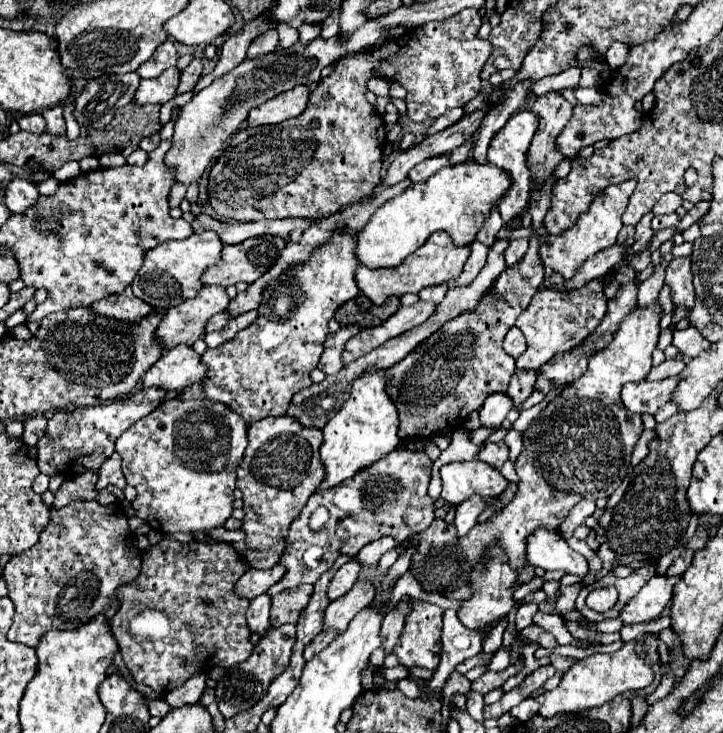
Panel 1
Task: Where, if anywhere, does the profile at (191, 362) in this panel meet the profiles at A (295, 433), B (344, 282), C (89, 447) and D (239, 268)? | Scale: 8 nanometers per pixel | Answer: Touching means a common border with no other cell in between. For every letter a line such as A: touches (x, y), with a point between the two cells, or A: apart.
A: apart
B: touches (204, 364)
C: touches (154, 385)
D: apart

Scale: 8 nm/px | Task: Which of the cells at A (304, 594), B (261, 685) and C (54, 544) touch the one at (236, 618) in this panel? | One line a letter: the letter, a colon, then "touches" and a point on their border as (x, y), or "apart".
A: apart
B: touches (243, 660)
C: touches (126, 583)

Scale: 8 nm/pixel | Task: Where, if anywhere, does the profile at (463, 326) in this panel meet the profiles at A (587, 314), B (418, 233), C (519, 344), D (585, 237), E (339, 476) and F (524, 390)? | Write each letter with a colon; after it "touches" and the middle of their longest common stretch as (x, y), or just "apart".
A: touches (527, 306)
B: apart
C: touches (503, 342)
D: touches (538, 249)
E: touches (393, 404)
F: touches (509, 380)

